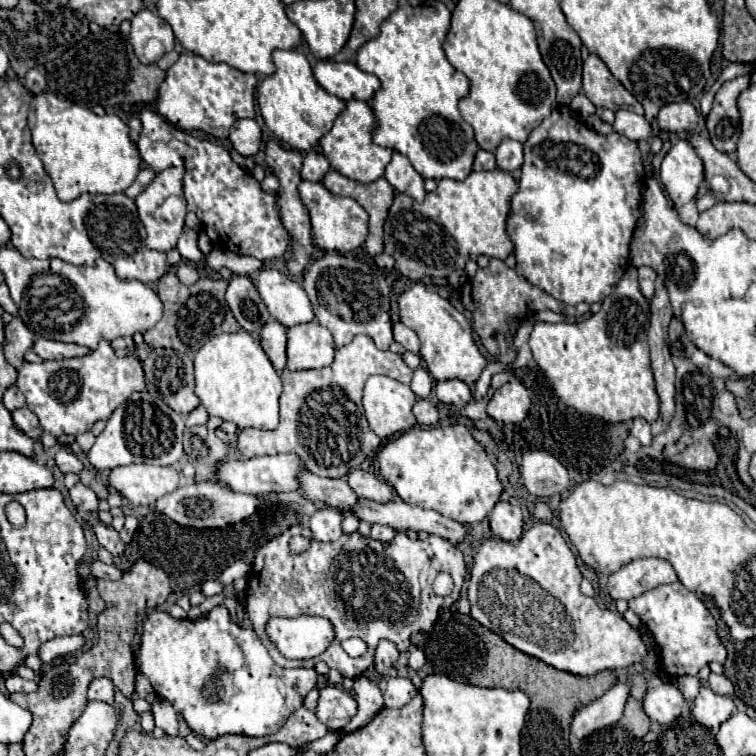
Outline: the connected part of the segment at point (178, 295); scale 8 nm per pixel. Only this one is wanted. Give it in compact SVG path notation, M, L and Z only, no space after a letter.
M174 272L164 274L158 280L158 296L164 304L164 316L162 320L144 332L144 340L150 348L172 348L176 352L196 354L204 342L222 332L236 332L240 326L234 320L226 300L224 292L228 288L228 280L214 280L214 278L200 278L196 284L186 286L180 284L178 276Z

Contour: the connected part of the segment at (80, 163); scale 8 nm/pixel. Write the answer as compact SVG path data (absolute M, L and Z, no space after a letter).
M44 92L34 96L30 104L28 128L32 132L32 144L62 202L72 202L86 192L124 192L140 172L140 150L130 136L130 128L114 114L98 116L86 106Z

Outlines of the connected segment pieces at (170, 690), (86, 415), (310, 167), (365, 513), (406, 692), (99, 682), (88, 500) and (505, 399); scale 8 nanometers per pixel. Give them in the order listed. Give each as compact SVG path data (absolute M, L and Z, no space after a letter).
M216 606L198 620L176 620L160 610L148 614L140 636L140 648L136 650L136 668L150 680L160 698L166 698L174 710L182 714L192 732L206 740L222 734L270 736L278 732L286 718L302 706L304 696L316 686L318 678L314 668L290 670L276 666L256 632L234 624L226 606Z
M100 342L94 352L82 358L38 364L24 362L18 370L16 386L26 396L28 408L40 418L42 428L54 436L84 434L96 420L108 420L132 392L146 390L142 362L134 356L118 358L108 342Z
M312 150L304 156L304 164L302 164L302 180L308 182L320 182L324 178L324 174L330 170L328 160L324 158L324 154Z
M360 500L354 514L360 520L366 520L370 524L388 524L398 532L404 530L426 530L428 534L436 534L448 542L462 542L466 536L466 530L462 524L440 516L434 510L424 510L412 504L406 504L402 500L398 502L388 502L388 504L378 504L370 500Z
M390 678L384 690L384 706L386 708L402 708L418 694L416 686L408 678Z
M96 678L88 686L88 700L102 700L106 704L114 704L114 684L108 678Z
M78 482L76 486L72 486L68 492L70 492L70 500L72 500L80 510L84 510L84 512L94 512L94 510L98 510L98 498L96 498L96 494L94 494L88 486L84 486L82 482Z
M512 380L498 388L488 402L488 416L504 424L518 424L526 418L530 410L530 396L528 390L518 382Z

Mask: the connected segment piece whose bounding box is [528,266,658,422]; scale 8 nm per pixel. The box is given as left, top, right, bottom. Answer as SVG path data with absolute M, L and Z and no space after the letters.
M626 268L616 290L606 296L598 314L592 314L580 324L548 324L536 322L530 334L530 350L536 364L552 382L556 396L570 408L580 414L602 418L604 422L626 422L632 418L644 418L648 422L658 420L658 394L654 390L654 376L650 368L648 352L648 320L650 320L650 302L642 296L638 288L636 268Z

